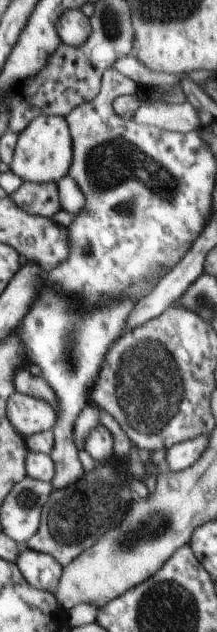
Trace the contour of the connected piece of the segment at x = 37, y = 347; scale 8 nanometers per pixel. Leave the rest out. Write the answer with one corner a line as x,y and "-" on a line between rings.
45,284
39,299
16,329
27,356
26,363
34,363
41,368
42,377
51,384
58,397
59,412
53,428
55,443
50,454
55,464
51,483
54,489
63,489
77,483
86,472
74,442
73,426
80,411
90,402
90,394
106,353
112,343
123,335
130,311
138,301
109,301
94,311
88,311
80,302
78,308
70,308
70,300
55,290

